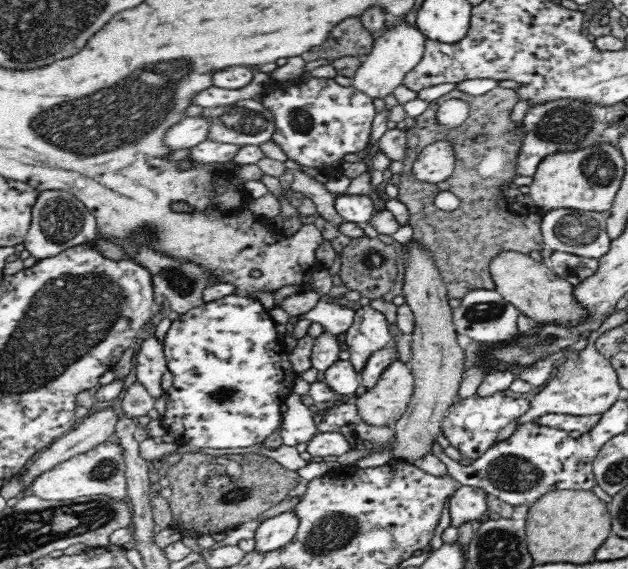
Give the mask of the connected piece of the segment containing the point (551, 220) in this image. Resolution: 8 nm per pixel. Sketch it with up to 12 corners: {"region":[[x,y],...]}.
{"region":[[542,212],[549,250],[603,256],[612,241],[603,213]]}

